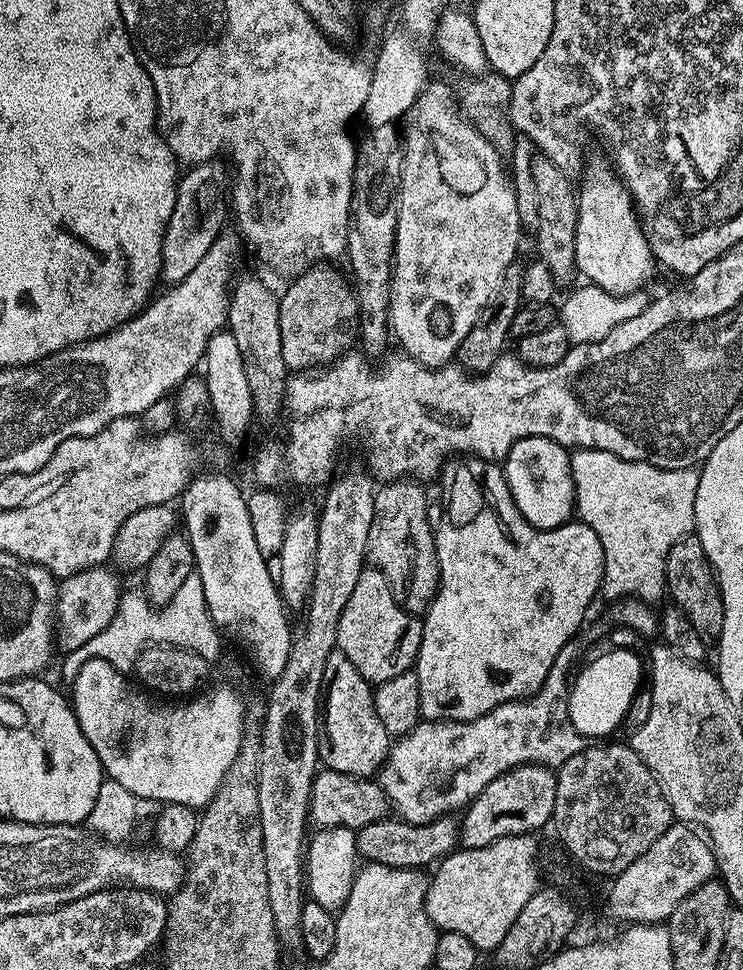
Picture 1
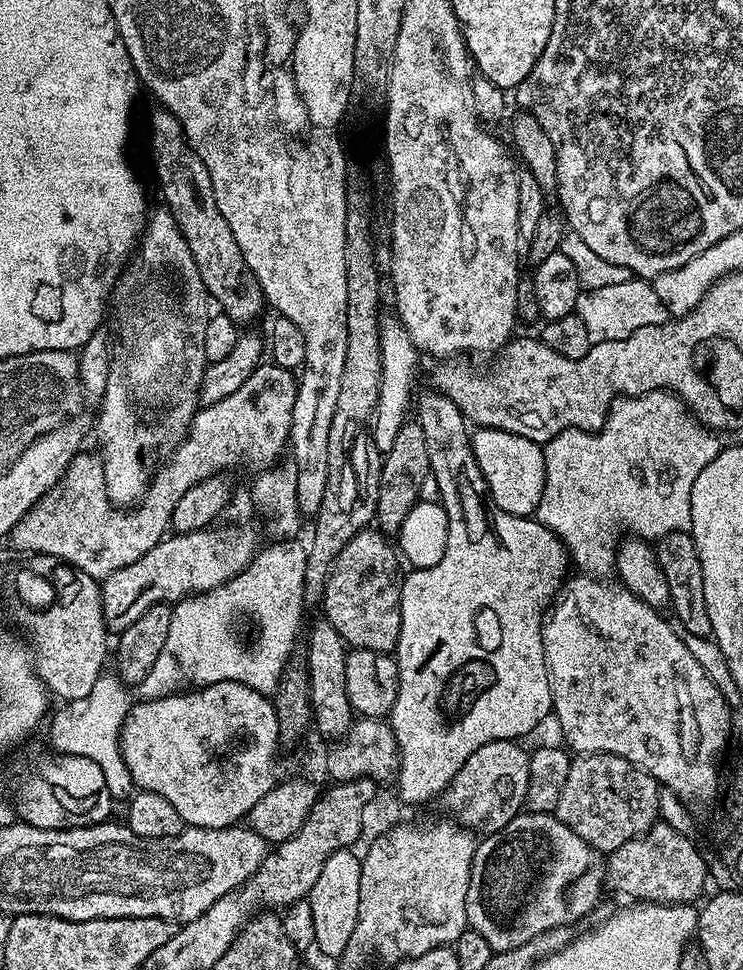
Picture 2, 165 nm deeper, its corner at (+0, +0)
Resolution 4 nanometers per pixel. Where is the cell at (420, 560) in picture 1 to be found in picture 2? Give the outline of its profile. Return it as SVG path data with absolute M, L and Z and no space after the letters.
M406 422L401 426L392 449L383 453L378 479L380 491L376 493L375 527L385 534L399 533L411 508L421 499L420 487L430 480L430 454L426 454L423 423Z

